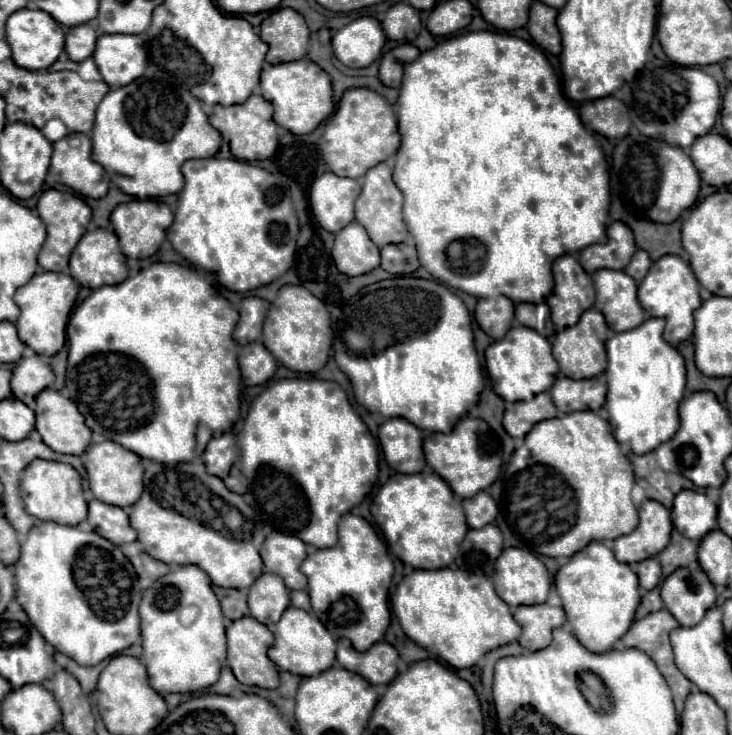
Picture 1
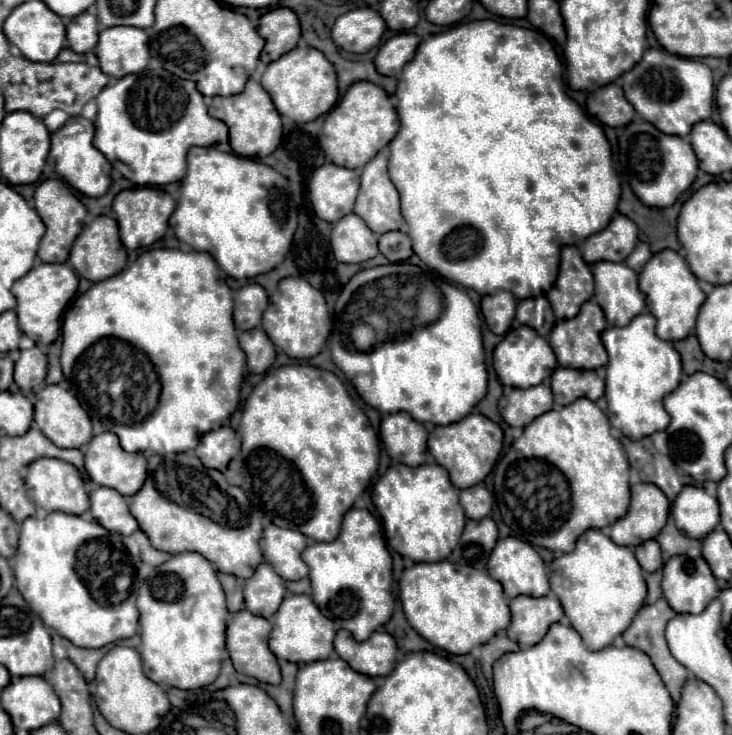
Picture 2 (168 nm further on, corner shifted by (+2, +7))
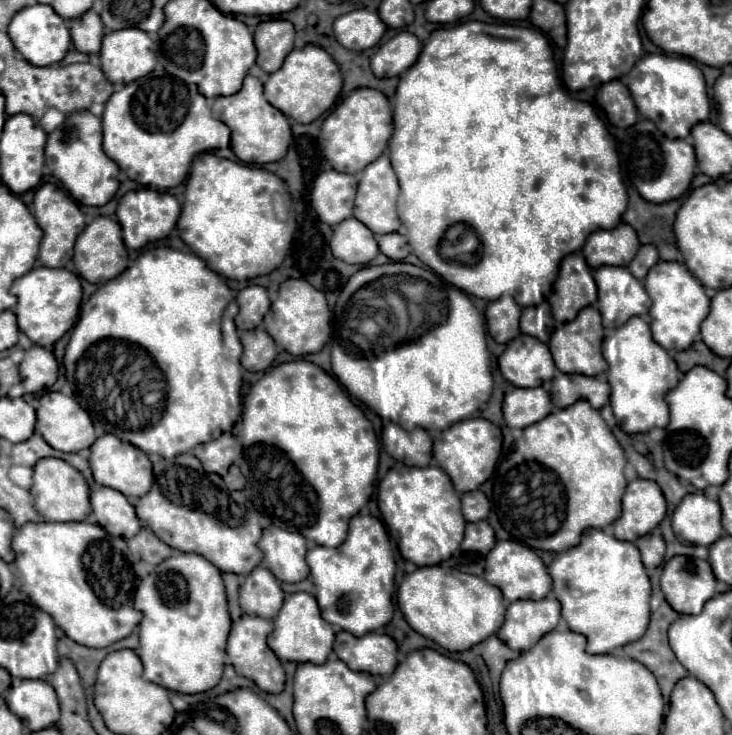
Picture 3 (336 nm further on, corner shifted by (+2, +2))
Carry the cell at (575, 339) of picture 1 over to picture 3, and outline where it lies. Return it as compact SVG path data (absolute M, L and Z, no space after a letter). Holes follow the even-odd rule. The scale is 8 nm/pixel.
M585 307L575 321L563 323L555 329L549 341L549 349L553 353L555 365L563 373L583 373L583 375L599 375L607 371L605 359L601 355L601 341L603 341L603 325L601 325L601 313L593 307Z

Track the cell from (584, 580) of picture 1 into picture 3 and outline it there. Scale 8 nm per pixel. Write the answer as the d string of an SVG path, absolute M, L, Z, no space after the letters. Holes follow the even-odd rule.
M589 529L583 533L577 547L559 553L559 557L549 565L549 575L553 579L553 593L563 607L561 615L569 629L587 637L587 653L609 653L629 641L637 641L645 633L651 615L651 583L633 543L617 541L613 535L607 535L601 529Z

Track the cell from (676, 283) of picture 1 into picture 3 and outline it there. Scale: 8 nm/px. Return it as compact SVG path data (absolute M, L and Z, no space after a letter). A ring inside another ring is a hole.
M659 261L649 269L645 277L645 291L649 293L653 305L649 309L649 323L653 331L653 339L665 347L671 349L689 349L693 341L700 339L701 321L709 313L709 297L703 291L703 285L685 269L683 263L677 261Z

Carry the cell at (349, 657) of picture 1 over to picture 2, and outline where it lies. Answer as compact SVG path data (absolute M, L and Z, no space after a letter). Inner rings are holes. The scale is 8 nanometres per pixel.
M339 630L335 636L337 654L357 672L367 676L391 674L397 658L397 644L387 632L373 632L367 640L353 640L349 630Z

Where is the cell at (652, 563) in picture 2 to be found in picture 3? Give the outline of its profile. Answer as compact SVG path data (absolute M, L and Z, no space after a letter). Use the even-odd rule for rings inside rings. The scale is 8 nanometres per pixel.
M649 533L641 539L637 539L637 549L641 553L641 561L647 569L653 569L653 567L659 567L663 563L663 557L665 557L665 541L659 533Z

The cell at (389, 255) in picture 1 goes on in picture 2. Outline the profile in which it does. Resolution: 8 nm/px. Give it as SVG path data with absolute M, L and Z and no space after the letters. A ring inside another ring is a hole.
M385 232L379 236L379 252L389 262L403 262L413 254L411 240L403 232Z

